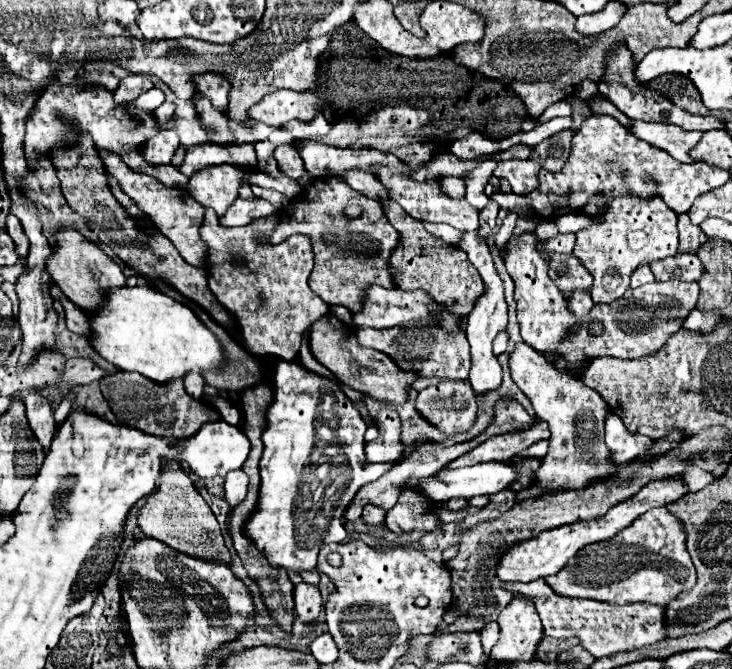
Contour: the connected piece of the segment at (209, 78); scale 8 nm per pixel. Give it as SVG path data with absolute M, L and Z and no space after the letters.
M201 74L201 76L195 76L193 80L197 84L197 94L199 96L207 96L213 102L215 108L227 110L231 86L223 76L219 76L219 74Z

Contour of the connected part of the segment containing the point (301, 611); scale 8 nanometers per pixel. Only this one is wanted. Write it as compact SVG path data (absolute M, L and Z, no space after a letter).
M297 584L295 586L295 616L305 624L313 626L321 612L321 594L317 586Z

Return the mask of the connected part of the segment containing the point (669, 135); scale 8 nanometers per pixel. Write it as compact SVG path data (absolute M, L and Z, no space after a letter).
M639 120L633 122L629 130L637 138L649 142L651 146L669 152L671 156L675 156L675 160L689 162L689 164L695 162L689 156L691 148L695 148L695 144L699 144L699 140L703 138L703 132L677 128L673 124L655 124L655 122L639 122Z

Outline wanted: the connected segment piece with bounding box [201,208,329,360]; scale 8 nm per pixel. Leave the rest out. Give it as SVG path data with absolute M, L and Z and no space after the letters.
M211 208L205 210L201 238L209 246L209 288L215 298L235 316L243 346L255 356L279 356L295 360L299 356L303 332L327 314L329 306L311 292L307 278L313 268L313 254L307 236L291 236L279 246L257 244L253 234L271 232L277 218L261 218L241 228L225 228Z

